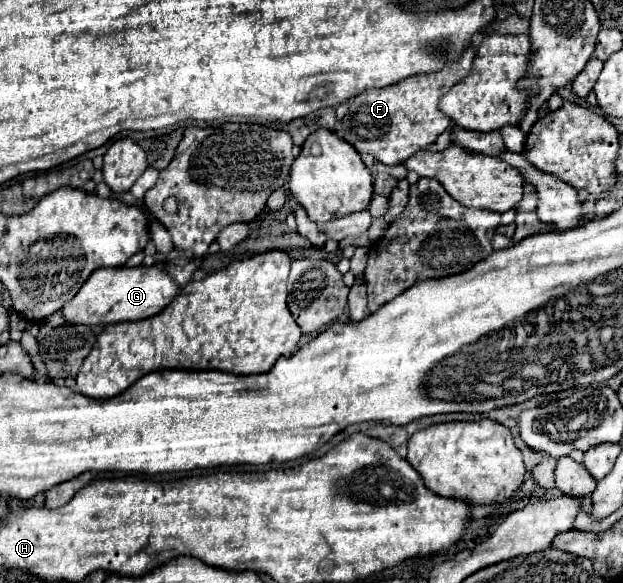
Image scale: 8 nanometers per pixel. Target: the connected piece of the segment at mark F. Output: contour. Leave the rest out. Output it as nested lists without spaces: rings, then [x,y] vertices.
[[[468,47],[462,57],[438,73],[414,75],[400,83],[382,89],[368,89],[350,101],[350,109],[340,123],[342,139],[354,145],[362,155],[372,155],[384,165],[400,165],[416,151],[426,149],[450,125],[450,119],[438,109],[438,101],[456,83],[460,83],[474,59],[474,49]]]

